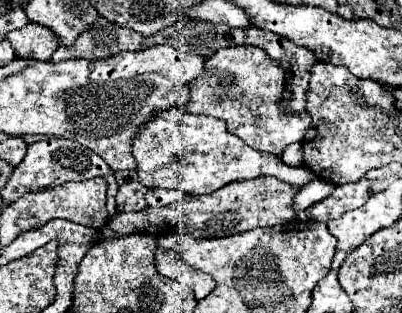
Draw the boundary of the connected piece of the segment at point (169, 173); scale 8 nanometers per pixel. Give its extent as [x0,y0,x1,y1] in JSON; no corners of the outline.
[132,107,314,195]

